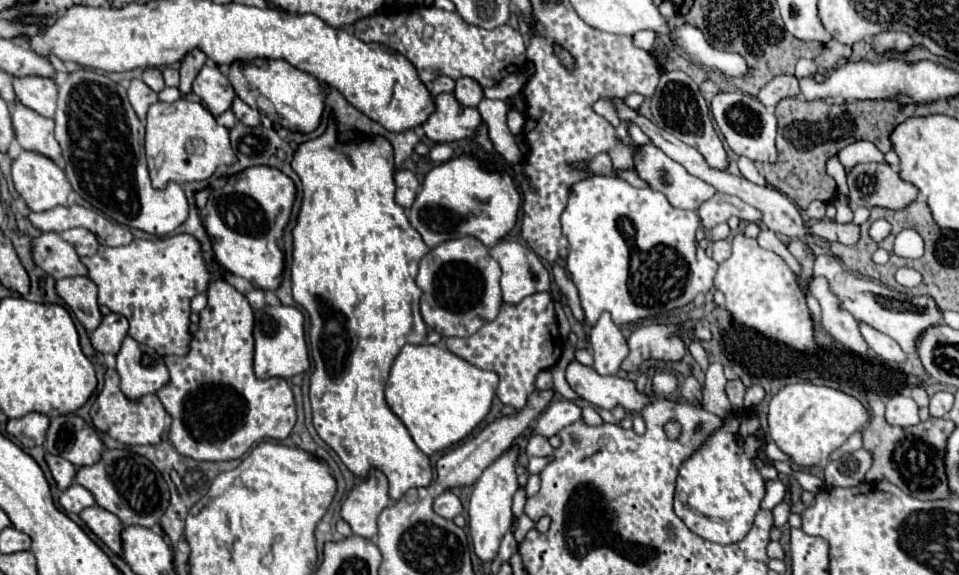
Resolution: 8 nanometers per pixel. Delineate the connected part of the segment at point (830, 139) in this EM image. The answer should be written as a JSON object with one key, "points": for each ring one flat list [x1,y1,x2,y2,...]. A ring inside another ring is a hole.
{"points":[[787,97,777,105,777,119,779,119,779,133,777,133,777,153,779,159,773,165,755,163,757,171,781,193,785,193,789,199,793,199,801,209,807,209,807,205,815,199,829,201,835,195,835,181,825,173,825,161,839,153,845,145,865,139,877,145,879,151,887,153,891,149,889,133,905,121,907,117,915,115,927,115,937,113,935,103,899,103,899,99,875,99,875,101,849,101,841,105,833,105,827,101,805,101,799,97],[789,175,797,175,801,181,799,189,793,189,787,183]]}

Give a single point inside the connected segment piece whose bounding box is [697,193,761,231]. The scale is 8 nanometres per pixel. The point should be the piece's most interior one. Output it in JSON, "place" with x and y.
{"place":[719,208]}

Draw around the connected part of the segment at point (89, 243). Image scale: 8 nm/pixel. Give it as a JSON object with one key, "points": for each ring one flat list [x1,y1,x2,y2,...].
{"points":[[83,227,67,229,61,233,61,237,75,247,77,255,93,255,93,243,95,243,95,249,99,247,99,241,93,237,93,233]]}

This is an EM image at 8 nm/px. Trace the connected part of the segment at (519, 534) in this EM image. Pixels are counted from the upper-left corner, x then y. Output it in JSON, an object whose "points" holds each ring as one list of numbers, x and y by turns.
{"points":[[525,513,519,517,519,521,517,521,517,529,515,529,515,541,517,541,517,545,525,539,527,531,529,531,533,525,535,525,535,523,533,523]]}

